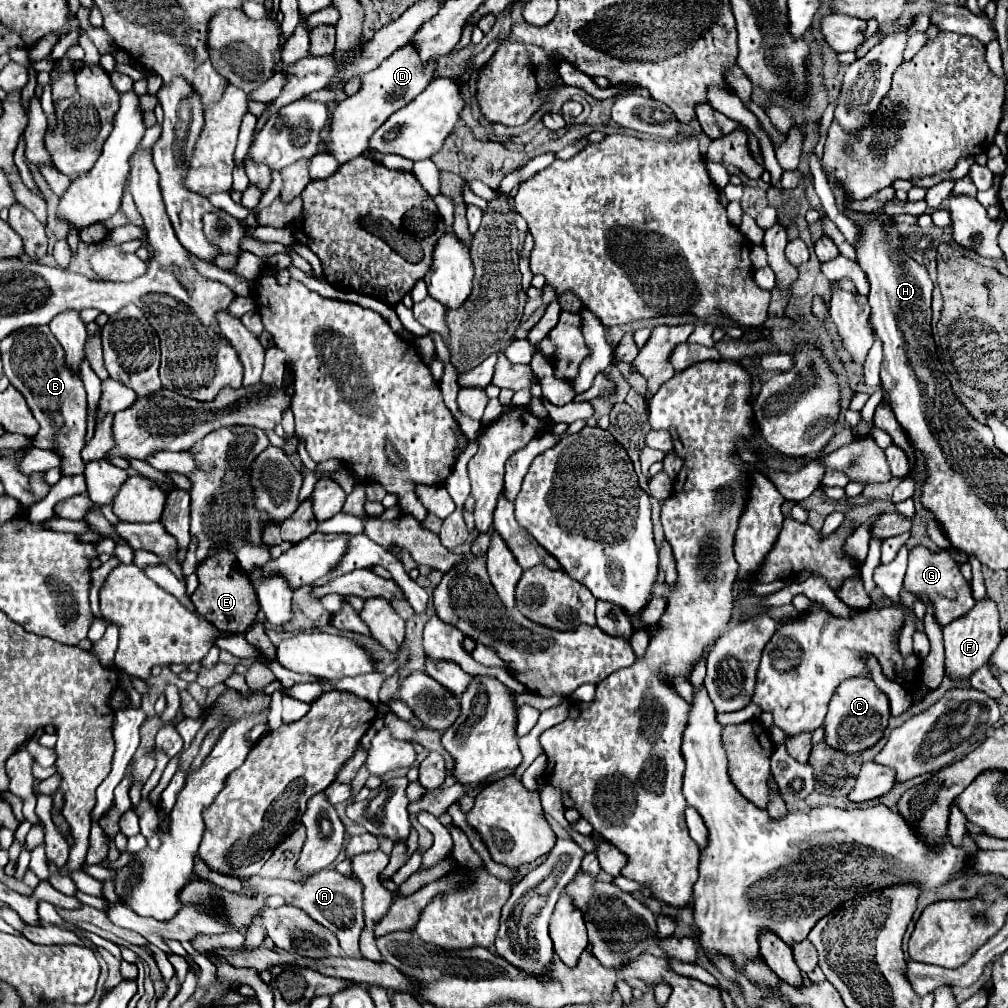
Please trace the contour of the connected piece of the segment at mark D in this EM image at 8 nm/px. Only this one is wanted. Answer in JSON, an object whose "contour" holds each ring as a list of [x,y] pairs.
{"contour":[[[404,45],[392,57],[384,59],[378,69],[362,77],[362,87],[358,93],[346,97],[332,109],[330,135],[326,141],[326,153],[330,153],[340,165],[362,155],[368,147],[368,137],[374,133],[374,121],[386,121],[394,111],[414,101],[414,97],[432,81],[436,61],[422,65],[414,45]]]}

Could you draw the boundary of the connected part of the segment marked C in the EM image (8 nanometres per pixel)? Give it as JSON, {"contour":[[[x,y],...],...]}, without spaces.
{"contour":[[[854,677],[848,681],[842,681],[836,693],[832,695],[828,715],[824,721],[824,743],[832,749],[838,749],[842,753],[860,753],[868,747],[876,745],[880,737],[884,735],[884,729],[888,727],[890,719],[890,705],[888,697],[872,683],[872,679]]]}

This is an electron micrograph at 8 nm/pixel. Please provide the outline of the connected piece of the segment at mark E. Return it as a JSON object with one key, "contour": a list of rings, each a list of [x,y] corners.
{"contour":[[[230,551],[212,553],[212,557],[208,557],[196,569],[196,573],[200,579],[200,585],[192,595],[196,611],[206,621],[212,621],[212,625],[216,625],[216,629],[224,629],[224,633],[230,633],[230,635],[246,633],[256,623],[258,599],[256,599],[256,591],[252,587],[252,581],[248,579],[248,575],[240,573],[240,567],[236,565],[236,557]]]}

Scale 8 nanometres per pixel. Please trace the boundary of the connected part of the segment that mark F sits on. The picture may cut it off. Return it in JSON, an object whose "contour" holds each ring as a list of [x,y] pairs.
{"contour":[[[992,599],[978,601],[964,617],[952,621],[944,627],[944,645],[946,645],[946,675],[954,681],[966,681],[970,675],[988,663],[990,655],[996,651],[1000,643],[1000,625],[998,625],[998,609]]]}

